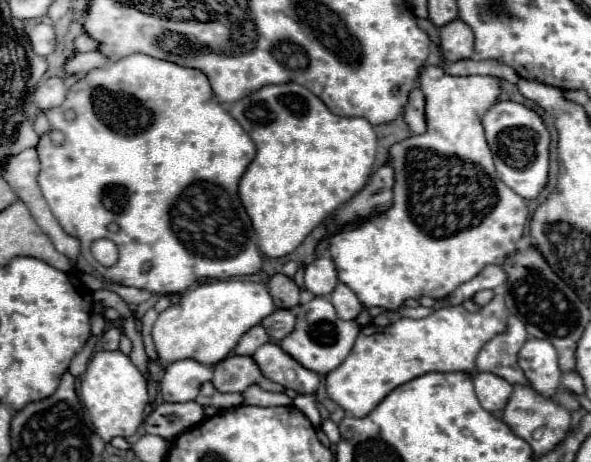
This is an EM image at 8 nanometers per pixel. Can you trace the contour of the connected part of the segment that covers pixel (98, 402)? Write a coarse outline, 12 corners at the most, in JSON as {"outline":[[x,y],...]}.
{"outline":[[119,350],[93,354],[81,400],[103,442],[143,422],[147,382]]}

